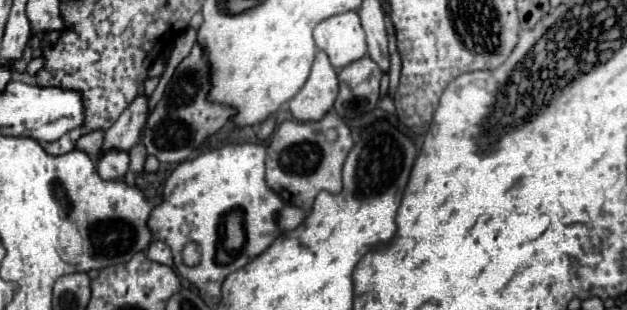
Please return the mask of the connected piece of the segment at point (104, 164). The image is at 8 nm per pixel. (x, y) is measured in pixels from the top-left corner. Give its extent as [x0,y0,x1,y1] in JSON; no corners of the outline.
[96,150,128,180]

